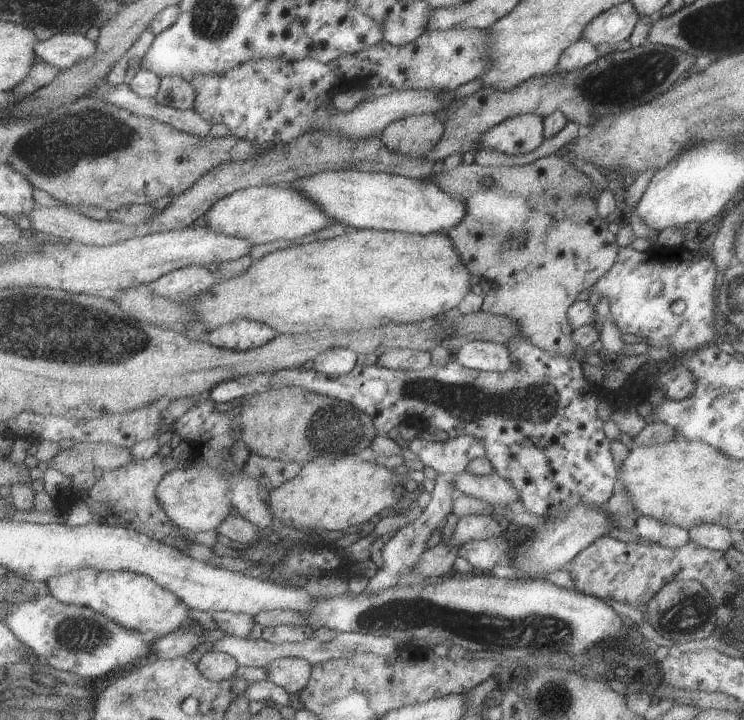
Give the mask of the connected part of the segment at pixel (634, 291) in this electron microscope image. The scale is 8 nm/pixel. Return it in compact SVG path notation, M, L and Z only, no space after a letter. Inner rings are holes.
M626 246L618 248L613 266L595 281L590 290L595 292L599 299L607 298L611 318L622 333L639 336L645 340L648 347L665 348L669 354L683 355L690 354L697 348L716 344L713 291L718 275L719 272L709 253L701 256L698 252L690 252L683 246L676 247L674 251L652 246L639 252ZM675 300L681 300L685 304L685 309L681 314L673 314L669 309L669 304Z

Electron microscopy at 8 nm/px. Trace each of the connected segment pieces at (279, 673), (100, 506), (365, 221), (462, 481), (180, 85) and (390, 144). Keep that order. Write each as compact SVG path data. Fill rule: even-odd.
M299 657L281 658L264 667L267 670L267 681L285 688L294 698L300 696L302 690L309 684L314 663Z
M166 451L157 453L148 459L134 460L121 468L104 471L102 477L95 482L91 489L76 491L68 487L68 489L54 498L42 490L36 493L35 508L39 512L61 508L63 512L69 511L72 515L80 505L84 505L88 509L92 520L99 520L103 524L109 524L114 527L137 529L155 540L183 550L192 542L185 539L185 536L181 534L181 530L177 528L177 525L169 518L167 512L163 510L157 496L157 487L169 472L183 469L189 461L191 460L187 462L177 460L167 455Z
M353 169L323 170L312 174L309 170L300 174L301 186L293 186L304 192L327 211L334 221L355 227L380 231L397 231L426 235L445 233L465 216L465 206L457 198L445 194L438 185L425 179L414 179L389 173L368 173Z
M466 470L453 476L458 494L471 495L487 504L503 504L505 507L519 502L517 491L513 484L493 472L479 476L469 474Z
M162 77L160 91L156 96L161 104L181 110L195 109L195 98L195 87L186 78Z
M434 114L408 116L395 120L381 130L381 142L397 154L425 156L440 142L444 124Z

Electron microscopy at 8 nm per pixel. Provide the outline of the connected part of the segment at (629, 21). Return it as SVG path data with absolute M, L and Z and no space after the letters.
M629 1L617 4L597 14L589 24L585 24L581 32L581 40L587 40L589 44L617 44L633 32L640 16Z

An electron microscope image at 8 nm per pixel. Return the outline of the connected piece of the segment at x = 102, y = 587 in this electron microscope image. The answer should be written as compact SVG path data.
M81 568L61 576L51 576L47 584L57 600L69 605L91 607L97 613L109 616L111 620L117 620L117 624L135 632L154 633L157 637L163 637L181 630L189 622L195 623L189 616L191 608L180 596L157 584L153 577L137 572Z

